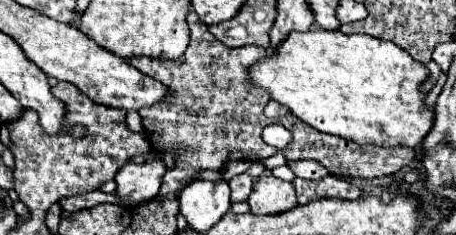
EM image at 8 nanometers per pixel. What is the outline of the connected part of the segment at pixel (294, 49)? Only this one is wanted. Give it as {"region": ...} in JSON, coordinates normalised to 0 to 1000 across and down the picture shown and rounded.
{"region":[[[746,128],[640,136],[605,221],[548,289],[548,323],[557,357],[583,374],[601,426],[697,562],[746,579],[789,621],[886,621],[908,638],[943,562],[956,494],[952,460],[934,451],[934,400],[921,391],[921,357],[943,332],[943,298],[864,179],[842,179],[803,145],[759,153]]]}

